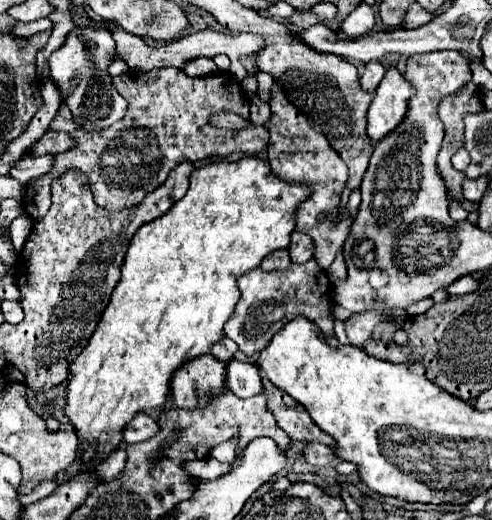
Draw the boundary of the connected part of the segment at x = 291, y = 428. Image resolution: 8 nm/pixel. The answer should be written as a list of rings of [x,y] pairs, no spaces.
[[[263,376],[261,380],[263,380],[265,396],[267,396],[267,408],[269,408],[269,412],[273,412],[277,426],[283,428],[289,438],[301,440],[301,442],[317,440],[321,444],[333,446],[331,438],[325,432],[321,432],[321,428],[317,428],[317,424],[313,424],[311,416],[305,412],[305,408],[301,404],[297,404],[289,394],[281,392],[275,384],[271,384],[269,378]]]

